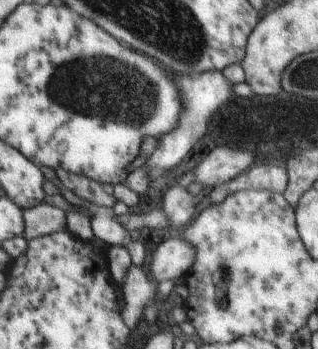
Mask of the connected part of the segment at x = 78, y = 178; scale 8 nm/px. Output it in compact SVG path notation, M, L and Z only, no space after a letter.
M57 168L56 174L60 182L69 191L81 198L81 200L89 202L89 204L97 204L99 207L113 209L113 206L118 202L108 187L87 178L87 176L72 174L67 170L63 170L63 168Z

